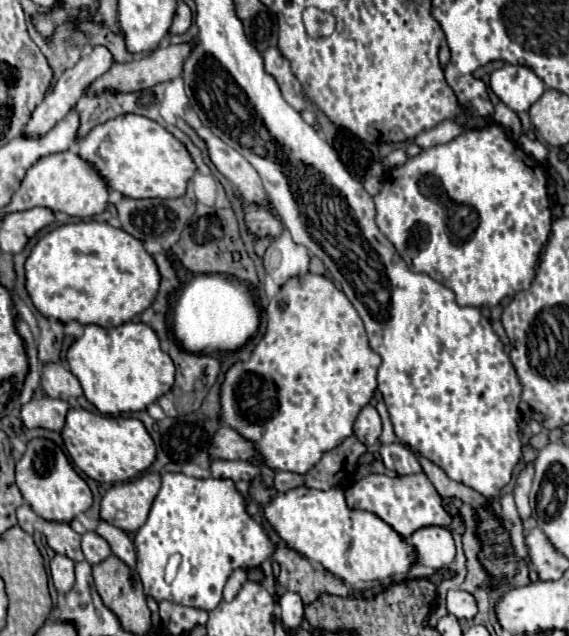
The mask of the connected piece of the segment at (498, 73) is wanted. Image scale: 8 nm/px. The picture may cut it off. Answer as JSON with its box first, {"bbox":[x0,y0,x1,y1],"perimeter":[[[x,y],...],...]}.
{"bbox":[490,64,544,112],"perimeter":[[[512,64],[492,72],[490,88],[514,112],[526,112],[544,94],[544,82],[534,70]]]}

